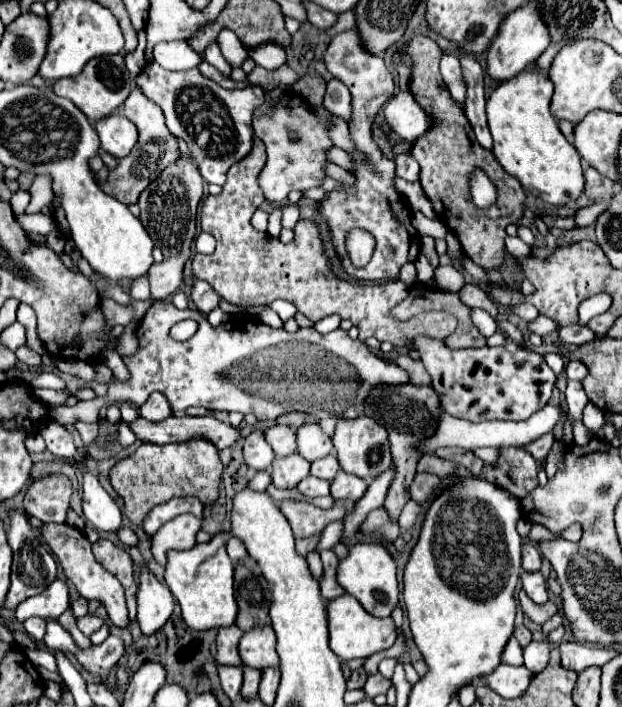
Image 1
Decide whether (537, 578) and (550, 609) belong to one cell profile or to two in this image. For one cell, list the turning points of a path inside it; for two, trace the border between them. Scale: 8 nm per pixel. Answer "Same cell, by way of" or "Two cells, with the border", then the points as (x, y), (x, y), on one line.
Two cells, with the border (522, 590), (524, 590), (528, 594), (528, 597), (531, 597), (532, 601), (535, 601), (537, 604), (544, 604), (547, 603), (549, 600)

